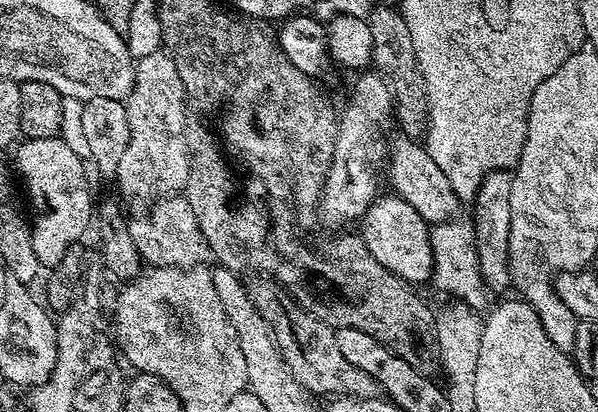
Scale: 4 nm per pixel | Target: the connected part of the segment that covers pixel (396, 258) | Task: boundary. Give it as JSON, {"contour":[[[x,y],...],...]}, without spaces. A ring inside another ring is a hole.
{"contour":[[[394,195],[376,196],[375,200],[363,210],[361,236],[365,247],[373,254],[373,259],[381,263],[395,277],[408,283],[430,282],[433,277],[435,260],[431,250],[431,230],[429,223],[405,199]]]}

